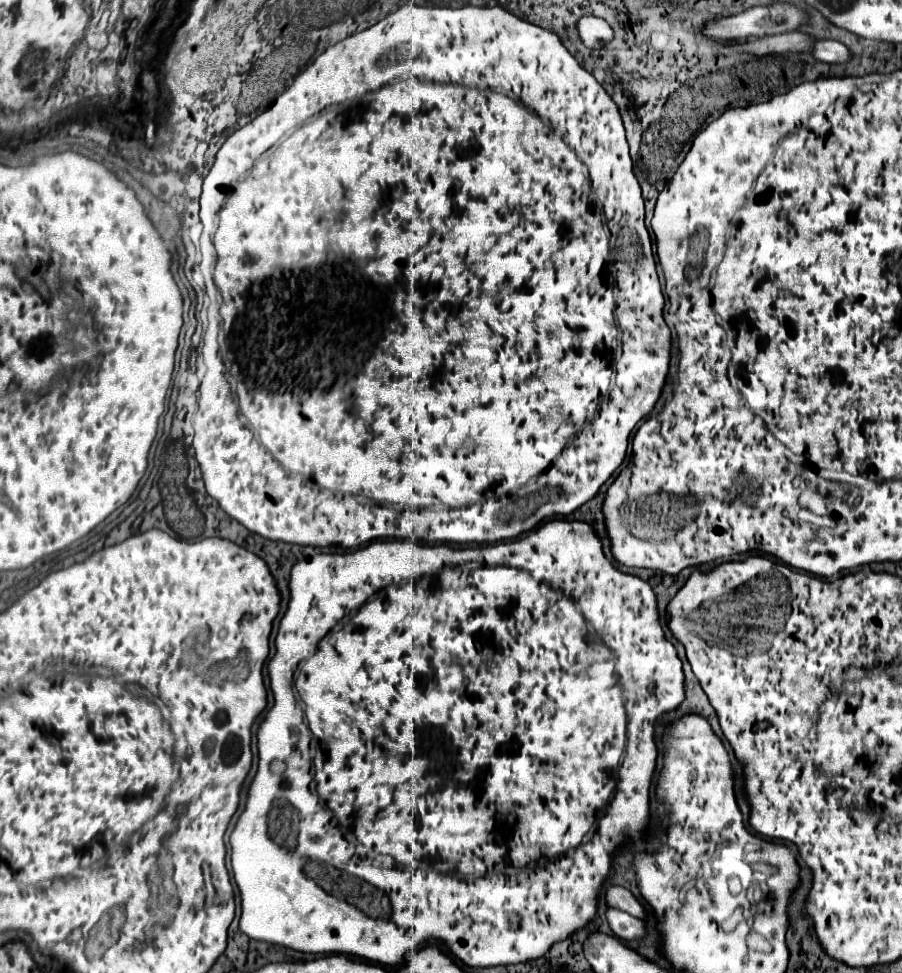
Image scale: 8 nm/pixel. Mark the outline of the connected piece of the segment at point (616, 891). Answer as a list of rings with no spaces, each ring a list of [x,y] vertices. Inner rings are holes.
[[[608,885],[606,889],[604,889],[604,895],[606,895],[606,903],[610,905],[610,907],[616,907],[616,909],[620,909],[620,911],[626,911],[626,913],[630,913],[632,917],[638,917],[638,919],[642,919],[646,913],[644,913],[644,907],[634,899],[634,895],[628,891],[628,889],[624,889],[624,887],[618,887],[618,885]]]

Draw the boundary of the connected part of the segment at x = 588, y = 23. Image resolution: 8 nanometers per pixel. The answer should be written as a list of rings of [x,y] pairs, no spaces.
[[[584,16],[576,23],[576,29],[588,49],[600,49],[612,39],[610,25],[600,17]]]

